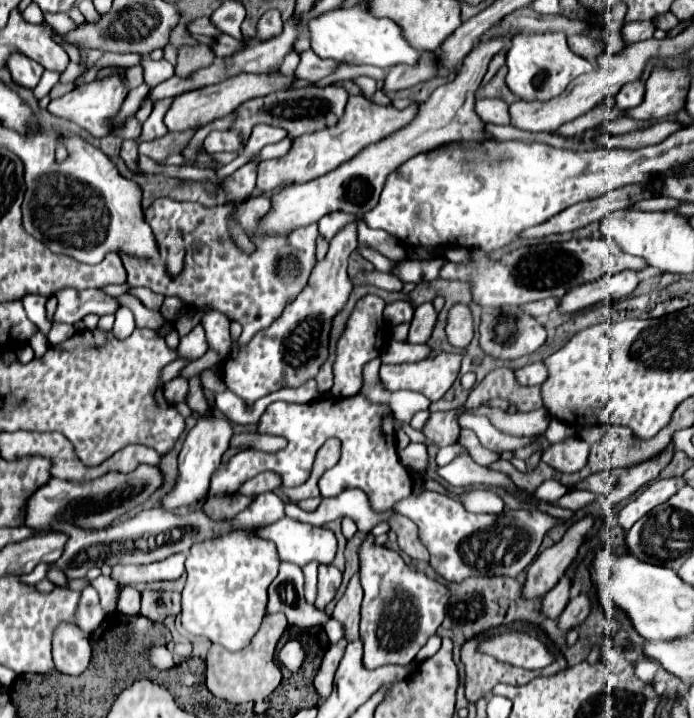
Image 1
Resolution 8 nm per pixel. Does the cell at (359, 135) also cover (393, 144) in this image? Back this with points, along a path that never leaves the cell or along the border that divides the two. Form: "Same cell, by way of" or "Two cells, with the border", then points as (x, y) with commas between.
Two cells, with the border (322, 175), (354, 157), (367, 144), (377, 143), (380, 139), (387, 137), (390, 133), (394, 133), (394, 131), (410, 123), (417, 115), (418, 105)

